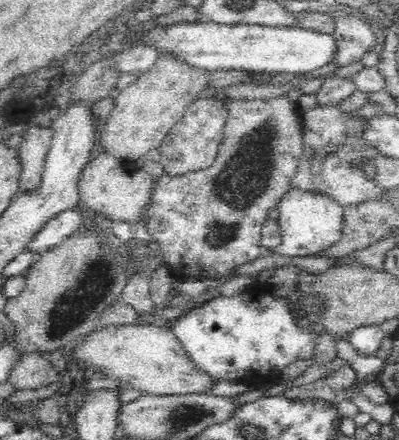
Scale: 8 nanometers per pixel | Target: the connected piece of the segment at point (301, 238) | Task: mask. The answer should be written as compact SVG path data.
M289 191L278 204L277 223L282 227L282 244L276 250L264 248L262 256L308 256L318 257L342 240L342 230L346 226L344 210L330 197L301 191Z

